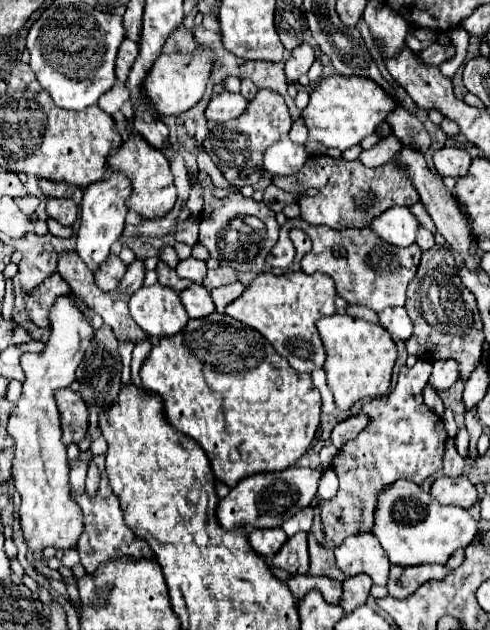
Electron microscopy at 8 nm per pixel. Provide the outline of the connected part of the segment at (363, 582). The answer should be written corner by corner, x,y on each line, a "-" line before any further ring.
354,575
354,577
346,577
344,579
344,595
340,599
340,605
346,613
350,613
352,609
356,609
358,605
366,603
366,599
370,597
370,587
372,587
372,579
368,575

